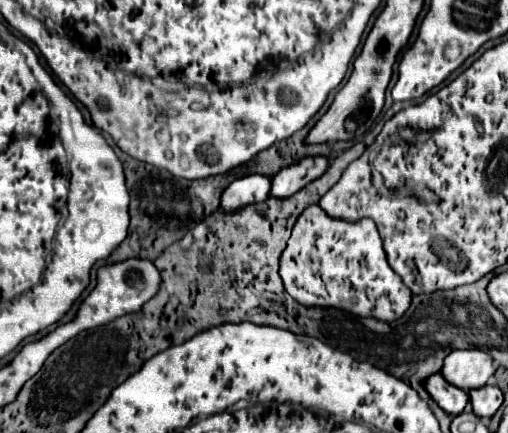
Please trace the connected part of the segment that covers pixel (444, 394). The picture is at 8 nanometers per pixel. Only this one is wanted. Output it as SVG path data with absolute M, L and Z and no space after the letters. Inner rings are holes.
M432 374L428 380L426 380L426 390L428 394L432 396L432 400L448 414L456 416L464 410L464 406L468 404L468 394L452 384L448 384L444 380L442 374Z

